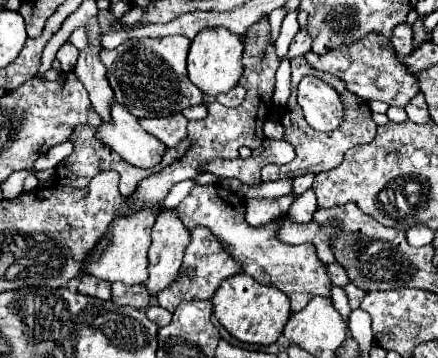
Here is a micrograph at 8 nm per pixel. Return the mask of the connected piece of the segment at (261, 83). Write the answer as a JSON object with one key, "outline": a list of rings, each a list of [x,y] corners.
{"outline":[[[261,17],[261,21],[257,21],[255,25],[251,25],[245,33],[245,73],[241,77],[241,85],[245,85],[247,89],[247,97],[245,101],[237,107],[237,109],[227,109],[219,103],[209,103],[209,115],[203,121],[191,121],[187,131],[187,139],[191,141],[189,145],[189,153],[185,153],[185,157],[177,159],[173,165],[167,165],[161,173],[155,173],[151,177],[147,177],[145,181],[141,181],[135,189],[133,195],[127,197],[127,201],[133,203],[143,203],[143,209],[149,209],[151,213],[159,211],[163,199],[169,195],[171,187],[185,181],[185,179],[193,179],[197,175],[203,173],[201,165],[207,165],[209,161],[217,161],[217,159],[235,159],[239,147],[247,145],[251,149],[257,149],[261,145],[263,137],[263,123],[267,119],[267,111],[271,105],[271,97],[275,91],[275,71],[281,63],[281,59],[275,53],[275,43],[271,39],[271,27],[269,27],[269,17]]]}

